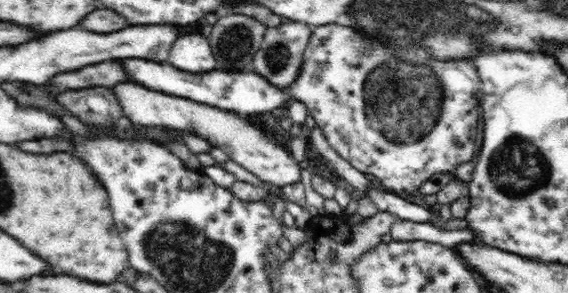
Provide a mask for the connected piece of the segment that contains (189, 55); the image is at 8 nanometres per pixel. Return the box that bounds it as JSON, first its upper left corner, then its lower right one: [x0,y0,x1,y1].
[167,31,218,73]

